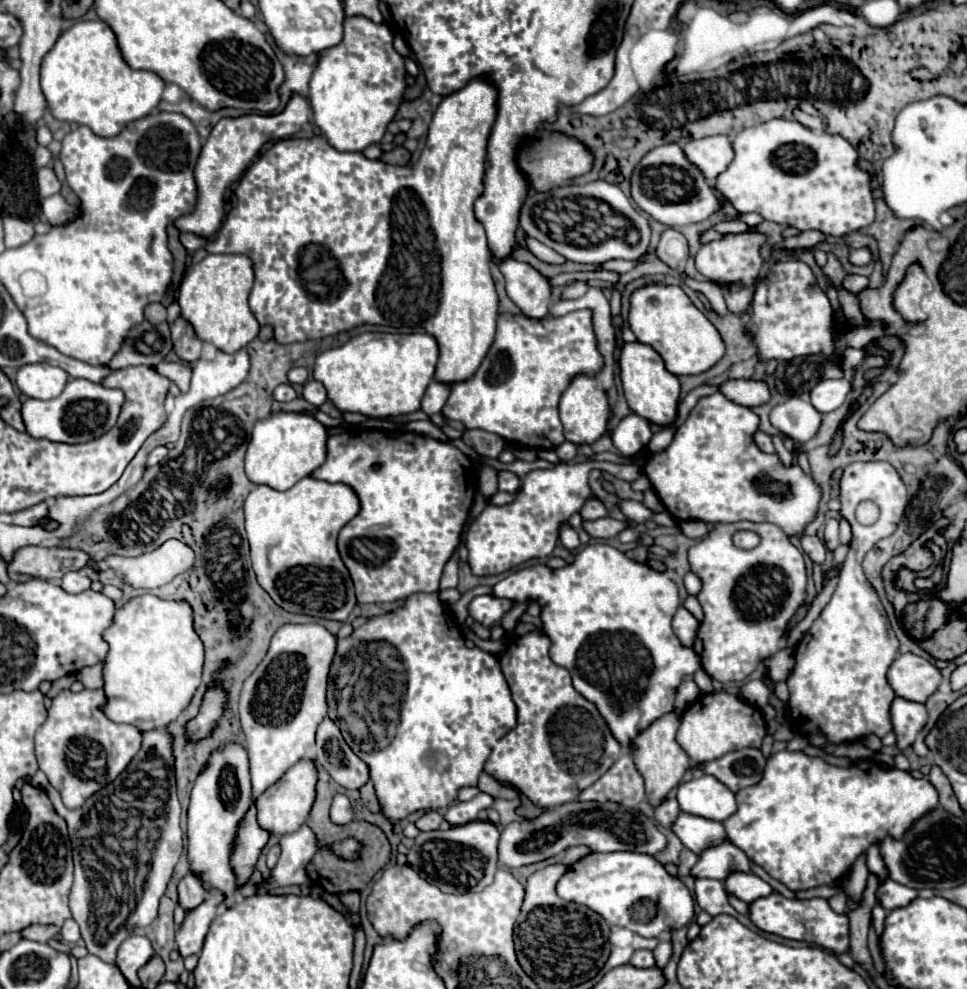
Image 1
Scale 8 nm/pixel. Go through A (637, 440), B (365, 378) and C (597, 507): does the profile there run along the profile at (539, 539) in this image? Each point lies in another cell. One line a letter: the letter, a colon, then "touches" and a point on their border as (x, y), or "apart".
A: apart
B: apart
C: touches (584, 502)

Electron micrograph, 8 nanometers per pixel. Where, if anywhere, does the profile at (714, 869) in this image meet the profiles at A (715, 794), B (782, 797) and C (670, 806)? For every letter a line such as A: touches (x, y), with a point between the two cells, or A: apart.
A: apart
B: touches (739, 848)
C: apart

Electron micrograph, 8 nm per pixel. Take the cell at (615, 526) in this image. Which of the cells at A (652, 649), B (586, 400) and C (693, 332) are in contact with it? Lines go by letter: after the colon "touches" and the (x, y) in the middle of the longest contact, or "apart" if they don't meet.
A: touches (600, 541)
B: apart
C: apart

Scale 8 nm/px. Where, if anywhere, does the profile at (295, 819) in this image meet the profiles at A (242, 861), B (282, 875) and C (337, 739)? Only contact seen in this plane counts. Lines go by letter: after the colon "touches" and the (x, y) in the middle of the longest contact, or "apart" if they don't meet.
A: touches (258, 821)
B: touches (294, 831)
C: touches (316, 762)

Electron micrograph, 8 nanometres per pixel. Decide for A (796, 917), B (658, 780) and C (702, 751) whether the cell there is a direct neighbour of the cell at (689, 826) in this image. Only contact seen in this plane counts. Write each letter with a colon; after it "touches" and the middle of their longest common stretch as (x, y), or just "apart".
A: apart
B: apart
C: apart

